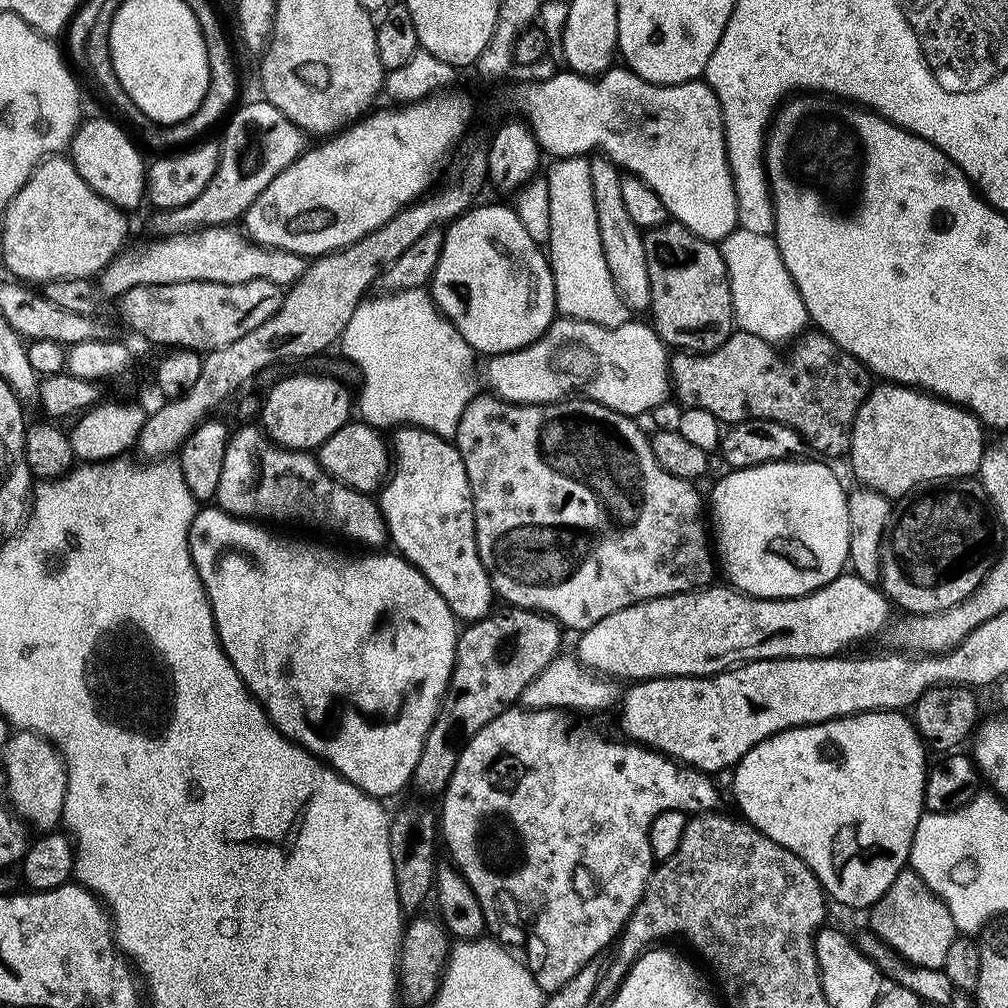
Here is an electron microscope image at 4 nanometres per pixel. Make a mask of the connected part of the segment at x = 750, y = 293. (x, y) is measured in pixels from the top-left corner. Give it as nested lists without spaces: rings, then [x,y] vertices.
[[[737,227],[721,240],[719,249],[727,268],[733,300],[733,323],[737,329],[775,344],[801,335],[809,323],[808,311],[782,262],[775,239]]]

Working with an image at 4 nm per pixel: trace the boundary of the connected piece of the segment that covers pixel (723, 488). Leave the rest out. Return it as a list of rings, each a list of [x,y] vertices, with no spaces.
[[[804,459],[775,460],[753,468],[738,468],[729,471],[729,476],[722,477],[712,488],[710,520],[716,523],[714,552],[719,567],[721,564],[728,575],[727,583],[745,596],[759,596],[762,600],[805,596],[845,571],[850,550],[848,492],[823,459]]]

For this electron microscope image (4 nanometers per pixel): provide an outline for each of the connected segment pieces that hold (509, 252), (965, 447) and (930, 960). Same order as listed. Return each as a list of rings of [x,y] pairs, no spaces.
[[[482,204],[447,225],[430,291],[440,313],[466,338],[473,352],[485,352],[491,358],[533,344],[558,313],[552,265],[545,249],[526,234],[515,207]]]
[[[880,382],[869,391],[868,397],[856,415],[852,424],[852,472],[859,483],[866,488],[889,498],[903,498],[913,491],[915,484],[928,486],[931,480],[956,480],[959,476],[975,477],[980,470],[984,457],[986,439],[984,440],[985,425],[980,419],[966,408],[952,403],[951,400],[941,400],[939,396],[931,395],[921,389]]]
[[[905,870],[890,882],[890,890],[880,892],[878,902],[867,913],[875,932],[902,960],[917,968],[943,968],[950,942],[957,938],[956,923],[948,905],[926,886],[917,872]]]

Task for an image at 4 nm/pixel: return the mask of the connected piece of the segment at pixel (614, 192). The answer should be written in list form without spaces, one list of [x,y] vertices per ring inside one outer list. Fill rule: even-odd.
[[[596,154],[588,160],[590,166],[590,186],[594,190],[594,210],[598,218],[598,238],[602,238],[602,254],[606,254],[606,266],[610,266],[610,274],[614,278],[614,284],[618,286],[620,297],[628,303],[629,309],[633,313],[640,312],[649,307],[651,302],[650,275],[647,270],[646,246],[644,245],[644,236],[642,229],[634,226],[629,212],[622,199],[622,175],[621,169],[616,167],[613,160],[608,159],[603,154]]]

